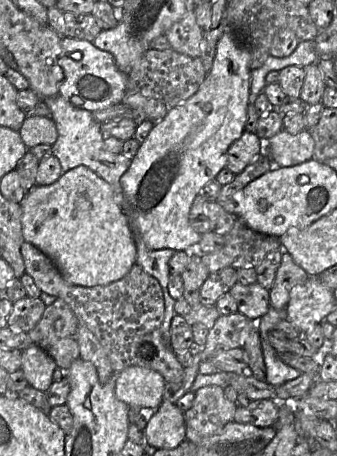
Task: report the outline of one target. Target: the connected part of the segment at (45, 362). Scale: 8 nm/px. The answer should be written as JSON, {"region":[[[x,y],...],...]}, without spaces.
{"region":[[[36,344],[22,351],[21,369],[31,387],[46,392],[54,382],[53,372],[57,367],[55,360]]]}

